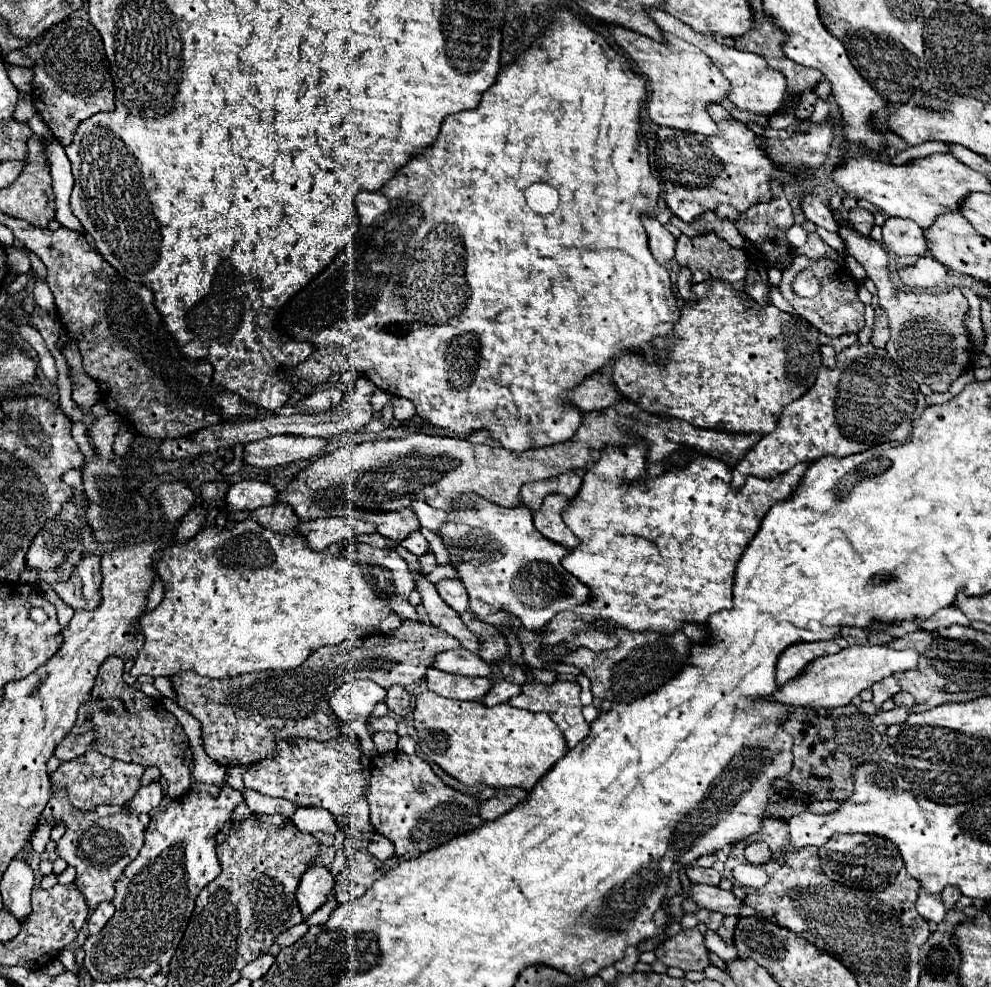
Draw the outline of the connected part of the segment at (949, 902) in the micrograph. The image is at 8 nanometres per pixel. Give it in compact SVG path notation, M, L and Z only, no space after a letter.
M946 887L946 889L942 891L942 901L944 901L946 909L954 909L956 901L960 899L960 895L962 895L962 893L958 893L958 889L954 889L954 887Z

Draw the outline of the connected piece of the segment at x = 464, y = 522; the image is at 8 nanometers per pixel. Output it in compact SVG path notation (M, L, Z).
M474 493L456 497L446 523L434 529L434 533L444 541L450 565L464 583L470 609L476 615L506 611L516 615L526 629L534 631L544 627L556 613L582 605L590 597L590 589L560 565L568 549L538 533L528 507L506 509L474 497Z

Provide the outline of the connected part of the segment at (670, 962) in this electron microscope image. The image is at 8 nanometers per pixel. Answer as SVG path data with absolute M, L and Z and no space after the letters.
M698 927L684 929L676 937L666 939L654 949L654 953L666 967L680 967L684 971L704 971L710 965L704 935Z

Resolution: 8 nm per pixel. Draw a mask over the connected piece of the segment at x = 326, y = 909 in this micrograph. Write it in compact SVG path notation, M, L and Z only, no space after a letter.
M330 895L330 899L326 901L326 905L322 905L316 913L312 913L308 919L306 919L306 923L308 925L322 925L328 917L330 917L330 913L334 911L334 907L338 905L338 901L336 901L336 897L334 895Z

